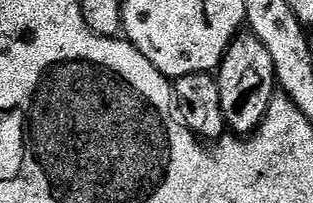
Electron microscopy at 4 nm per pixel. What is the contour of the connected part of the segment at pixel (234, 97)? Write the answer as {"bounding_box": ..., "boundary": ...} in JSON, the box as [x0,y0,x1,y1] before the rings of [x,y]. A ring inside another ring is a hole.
{"bounding_box":[216,33,278,137],"boundary":[[[239,33],[232,41],[228,53],[218,66],[216,78],[220,85],[220,105],[224,109],[224,121],[235,136],[249,137],[258,130],[268,113],[268,105],[276,94],[278,78],[268,49],[264,49],[260,37]]]}

